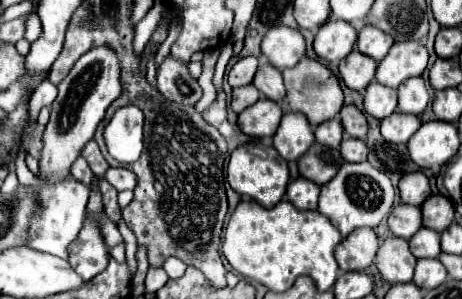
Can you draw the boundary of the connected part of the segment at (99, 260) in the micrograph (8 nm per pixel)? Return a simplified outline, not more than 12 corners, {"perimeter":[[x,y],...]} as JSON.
{"perimeter":[[86,214],[68,262],[84,280],[104,272],[110,254]]}

